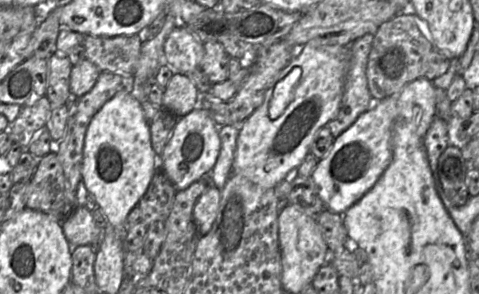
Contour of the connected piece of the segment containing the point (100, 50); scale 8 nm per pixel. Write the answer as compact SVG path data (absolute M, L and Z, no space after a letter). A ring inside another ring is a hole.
M138 34L114 37L86 35L83 45L85 57L101 72L133 75L142 41Z

